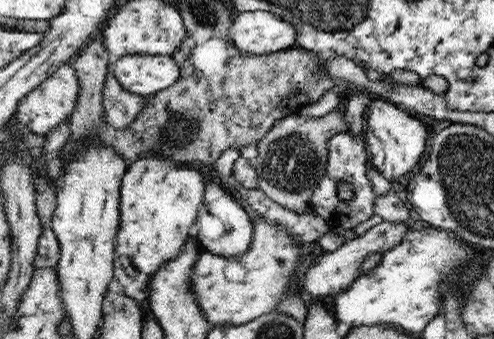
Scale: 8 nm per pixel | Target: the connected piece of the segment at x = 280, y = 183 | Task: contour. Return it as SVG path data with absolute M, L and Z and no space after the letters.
M339 109L327 113L323 117L313 118L300 114L293 114L275 121L274 127L266 133L266 136L257 145L258 157L255 159L254 169L256 170L258 187L263 189L266 195L273 201L297 213L311 211L310 200L314 196L315 188L319 180L327 175L327 150L329 141L333 140L335 134L349 131L349 123L345 114Z

